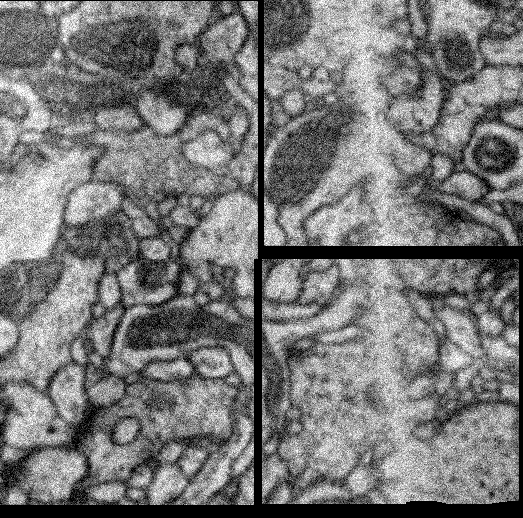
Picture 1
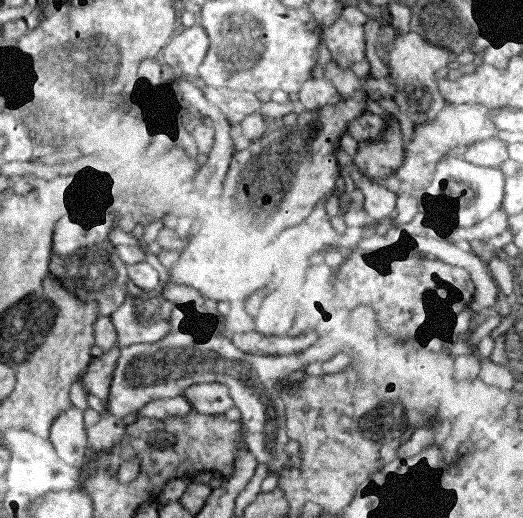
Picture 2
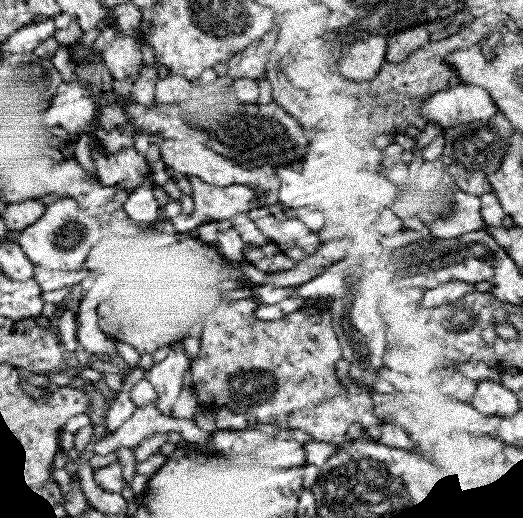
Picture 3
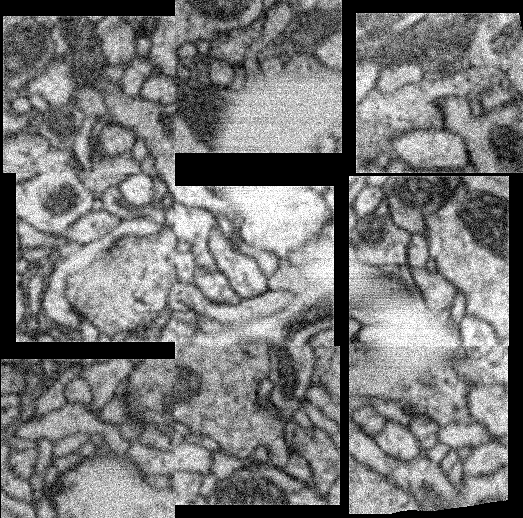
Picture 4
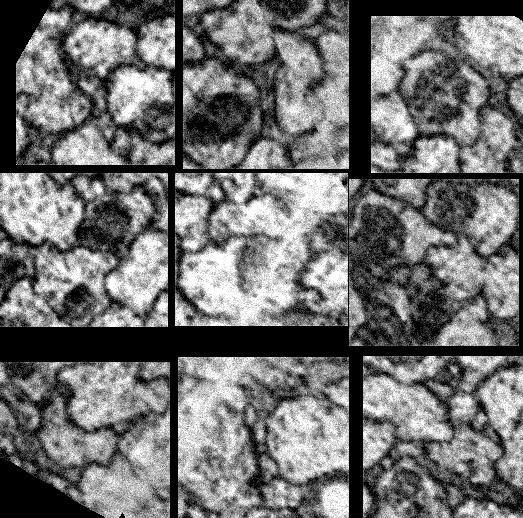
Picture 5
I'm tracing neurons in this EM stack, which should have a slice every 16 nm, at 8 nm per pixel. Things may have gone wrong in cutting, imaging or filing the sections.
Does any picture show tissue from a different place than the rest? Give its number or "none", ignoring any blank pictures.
5

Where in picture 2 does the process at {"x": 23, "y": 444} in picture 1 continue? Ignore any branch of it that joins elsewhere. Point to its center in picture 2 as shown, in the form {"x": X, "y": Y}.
{"x": 35, "y": 469}

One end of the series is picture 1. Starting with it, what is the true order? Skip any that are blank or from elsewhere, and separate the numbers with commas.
1, 2, 3, 4

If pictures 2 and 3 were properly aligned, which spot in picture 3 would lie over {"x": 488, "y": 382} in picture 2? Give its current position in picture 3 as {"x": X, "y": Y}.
{"x": 129, "y": 416}

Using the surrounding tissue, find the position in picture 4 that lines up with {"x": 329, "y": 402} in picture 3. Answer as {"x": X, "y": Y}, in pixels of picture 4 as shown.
{"x": 246, "y": 418}

